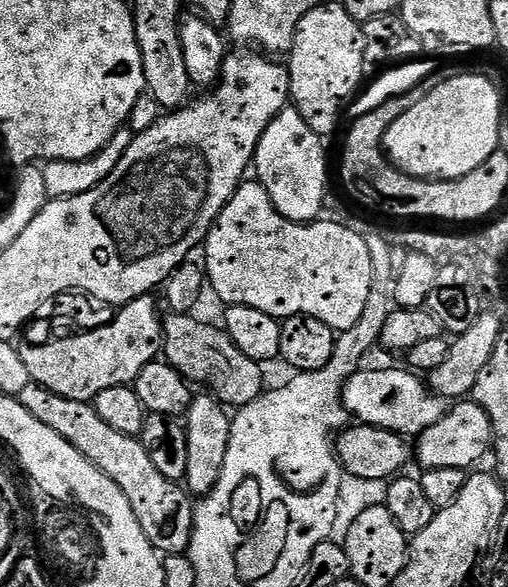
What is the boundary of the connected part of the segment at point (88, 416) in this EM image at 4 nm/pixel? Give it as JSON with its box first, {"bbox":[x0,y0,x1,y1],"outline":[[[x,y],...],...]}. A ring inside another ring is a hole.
{"bbox":[17,382,195,556],"outline":[[[34,382],[25,386],[17,399],[21,406],[25,406],[25,410],[29,410],[29,414],[33,414],[33,418],[37,418],[37,422],[45,422],[49,430],[57,430],[57,434],[61,434],[65,442],[69,442],[82,456],[89,458],[89,462],[93,462],[97,470],[101,470],[106,476],[113,478],[117,486],[121,486],[121,494],[129,498],[129,506],[133,506],[133,514],[137,514],[137,522],[141,522],[141,530],[145,530],[145,538],[149,538],[149,542],[159,553],[181,556],[190,549],[195,525],[195,504],[192,497],[176,481],[165,478],[165,474],[161,474],[161,470],[153,466],[153,458],[145,450],[142,439],[112,430],[88,401],[61,398],[61,394],[53,394],[53,390],[45,390],[45,386]]]}

